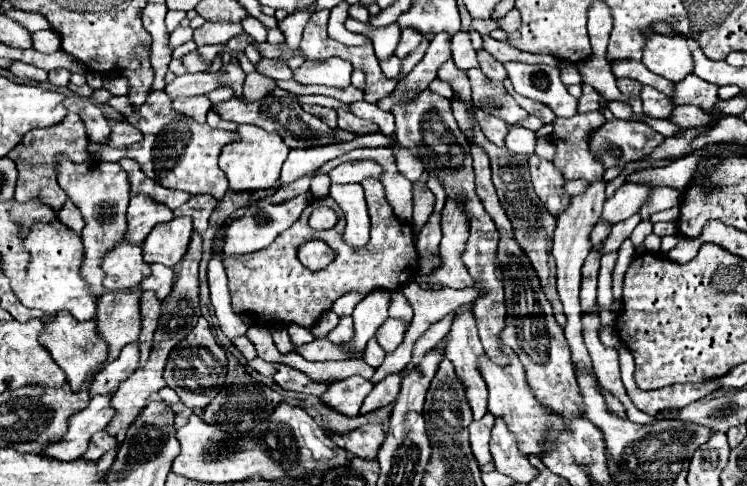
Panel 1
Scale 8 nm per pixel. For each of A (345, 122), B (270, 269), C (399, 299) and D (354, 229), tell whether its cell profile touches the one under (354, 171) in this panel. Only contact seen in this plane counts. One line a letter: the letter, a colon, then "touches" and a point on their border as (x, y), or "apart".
A: apart
B: touches (371, 177)
C: apart
D: touches (346, 183)

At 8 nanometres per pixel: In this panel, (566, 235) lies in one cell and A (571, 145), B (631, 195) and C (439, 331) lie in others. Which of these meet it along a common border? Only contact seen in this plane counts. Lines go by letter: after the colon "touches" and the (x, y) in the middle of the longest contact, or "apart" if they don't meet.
A: touches (594, 180)
B: touches (600, 209)
C: apart

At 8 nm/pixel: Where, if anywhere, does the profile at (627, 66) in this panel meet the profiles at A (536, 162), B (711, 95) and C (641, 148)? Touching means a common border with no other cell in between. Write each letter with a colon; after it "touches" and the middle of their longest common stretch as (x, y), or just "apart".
A: apart
B: touches (672, 90)
C: apart

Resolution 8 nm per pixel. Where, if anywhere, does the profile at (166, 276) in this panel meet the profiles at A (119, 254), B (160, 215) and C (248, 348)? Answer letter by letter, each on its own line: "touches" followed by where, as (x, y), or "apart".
A: touches (145, 276)
B: apart
C: apart

